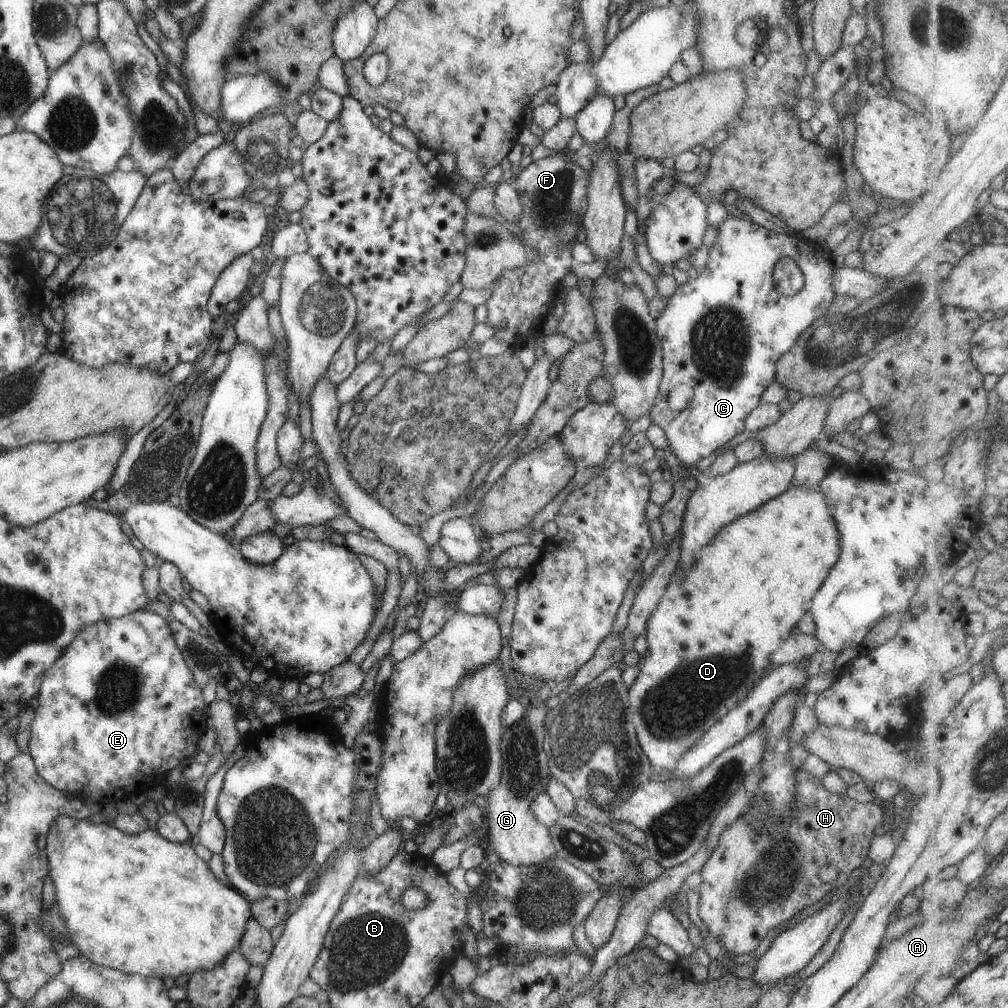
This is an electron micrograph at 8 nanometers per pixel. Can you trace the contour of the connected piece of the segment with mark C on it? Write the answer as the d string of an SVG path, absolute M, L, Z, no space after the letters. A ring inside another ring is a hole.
M727 214L726 218L716 225L716 236L713 244L707 251L707 266L697 270L697 277L694 279L687 279L685 282L675 288L675 292L668 298L664 310L660 316L655 320L655 332L660 340L660 347L662 352L662 373L659 379L657 392L655 393L653 404L650 408L650 422L655 424L663 430L665 438L668 442L668 448L683 466L695 466L695 463L702 457L711 457L718 446L723 446L725 442L731 440L733 436L739 434L744 430L745 417L751 412L752 408L758 405L761 393L767 388L768 384L774 382L774 368L777 359L791 348L795 339L799 336L802 330L805 330L813 320L823 316L827 313L827 307L831 304L831 299L834 296L832 289L832 274L835 268L832 266L832 254L822 244L817 241L807 241L801 239L797 233L792 235L776 234L773 231L768 231L764 227L758 226L750 221L748 216L735 217ZM781 257L789 257L795 261L795 264L802 269L804 274L804 283L799 292L790 297L780 295L773 286L771 273L772 264ZM677 384L685 384L693 390L693 397L690 404L682 411L673 411L667 406L667 392Z

